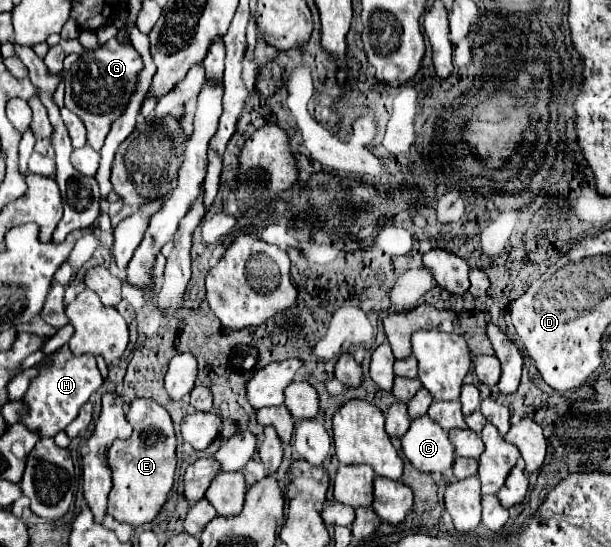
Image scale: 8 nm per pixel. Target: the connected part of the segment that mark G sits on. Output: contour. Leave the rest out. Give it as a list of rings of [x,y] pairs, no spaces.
[[[115,37],[109,39],[105,45],[101,45],[95,51],[85,51],[79,61],[71,65],[69,71],[65,71],[63,83],[65,83],[65,107],[71,109],[87,127],[87,143],[99,151],[103,147],[103,141],[109,133],[109,125],[113,119],[117,119],[137,81],[137,73],[143,67],[143,61],[133,45],[123,45]]]

